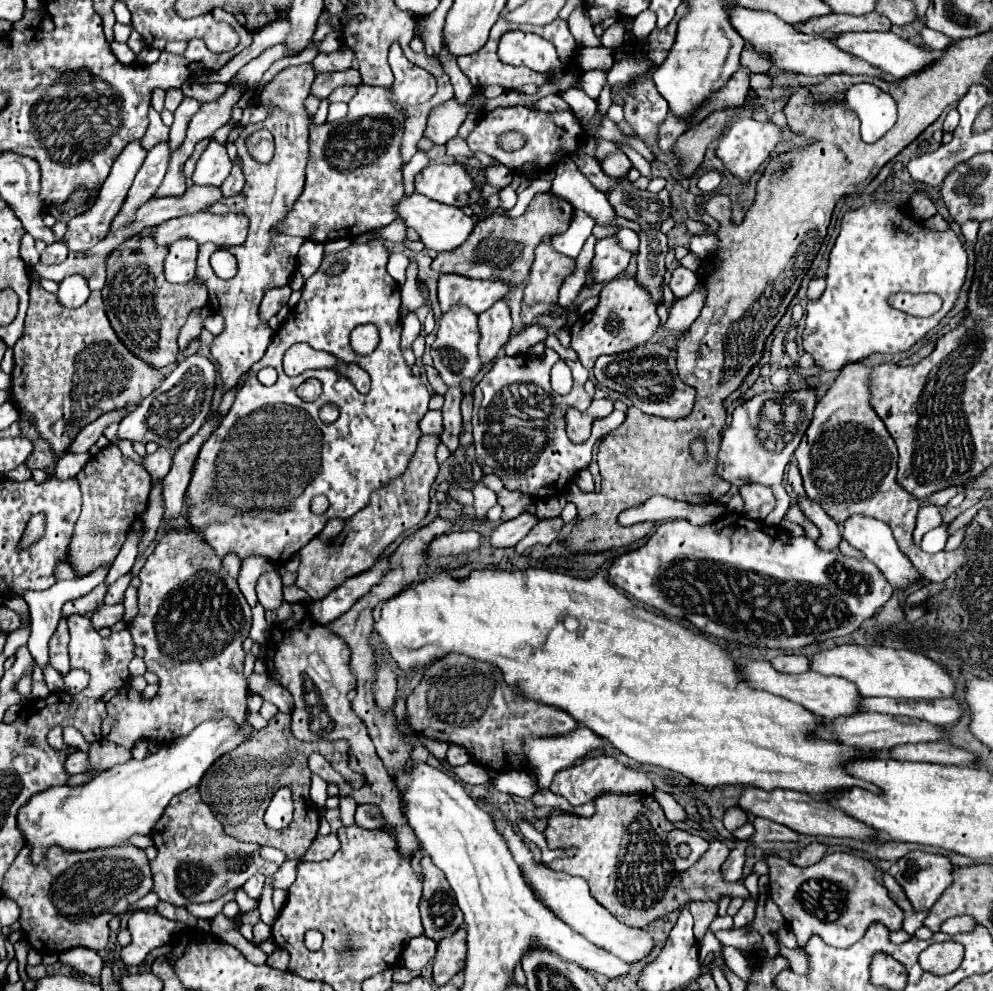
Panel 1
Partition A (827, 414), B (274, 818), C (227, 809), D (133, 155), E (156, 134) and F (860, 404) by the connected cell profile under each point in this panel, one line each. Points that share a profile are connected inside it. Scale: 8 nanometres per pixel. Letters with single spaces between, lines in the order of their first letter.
A F
B
C
D
E

